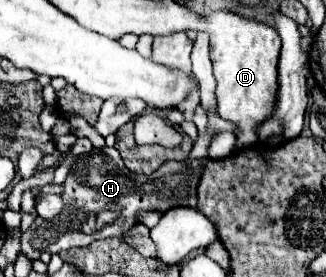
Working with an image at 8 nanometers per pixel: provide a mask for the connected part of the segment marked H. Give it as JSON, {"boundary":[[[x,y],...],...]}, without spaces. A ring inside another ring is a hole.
{"boundary":[[[94,148],[88,154],[76,156],[70,174],[62,186],[62,212],[52,220],[36,218],[28,232],[22,234],[20,250],[30,258],[38,260],[42,252],[60,252],[74,246],[88,246],[96,240],[122,236],[136,224],[138,212],[158,210],[168,212],[176,206],[196,208],[196,186],[202,174],[202,160],[162,164],[158,172],[150,176],[138,176],[130,172],[116,148]]]}

